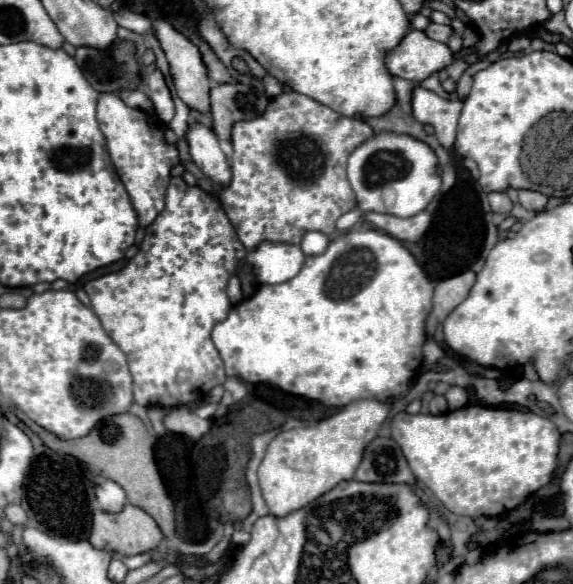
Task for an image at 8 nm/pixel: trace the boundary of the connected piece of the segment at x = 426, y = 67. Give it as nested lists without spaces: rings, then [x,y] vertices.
[[[409,30],[403,42],[387,54],[387,68],[393,76],[421,82],[453,64],[453,58],[455,54],[447,44],[431,40],[419,30]]]

